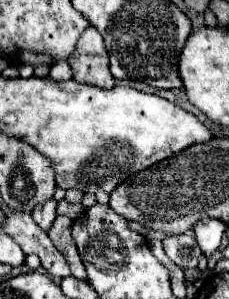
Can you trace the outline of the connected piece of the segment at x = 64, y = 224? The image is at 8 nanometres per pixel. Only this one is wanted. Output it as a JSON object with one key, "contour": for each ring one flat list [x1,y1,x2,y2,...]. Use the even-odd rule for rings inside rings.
{"contour":[[58,215,56,221,54,221,54,225,48,229,48,237,56,245,56,249,64,255,64,259,68,261,72,275,78,277,78,279,86,279,86,271,84,271,84,265,80,261,76,243,72,239,70,227,72,227,72,221,68,217,64,217,64,215]]}

